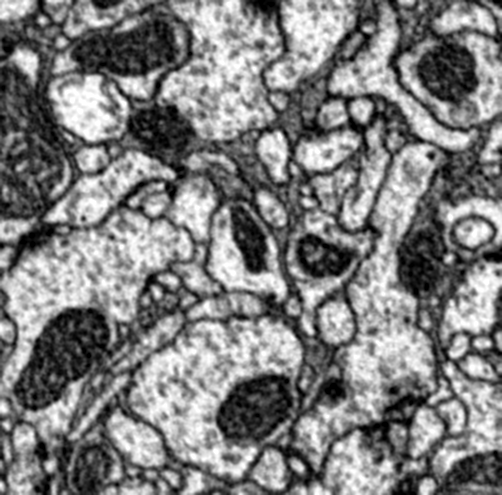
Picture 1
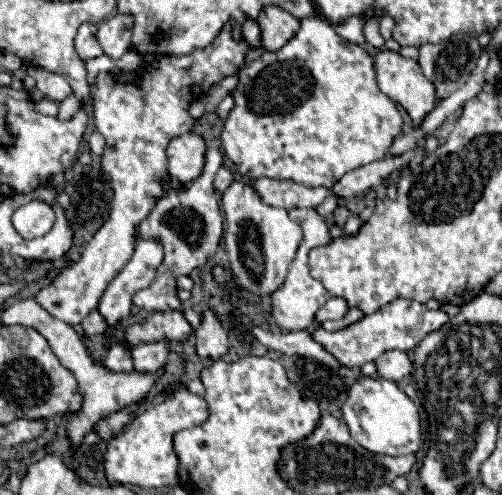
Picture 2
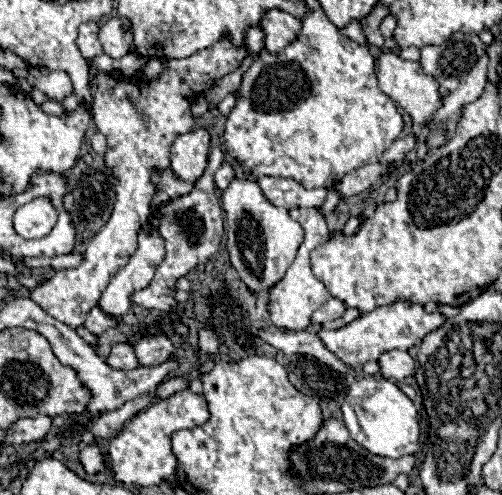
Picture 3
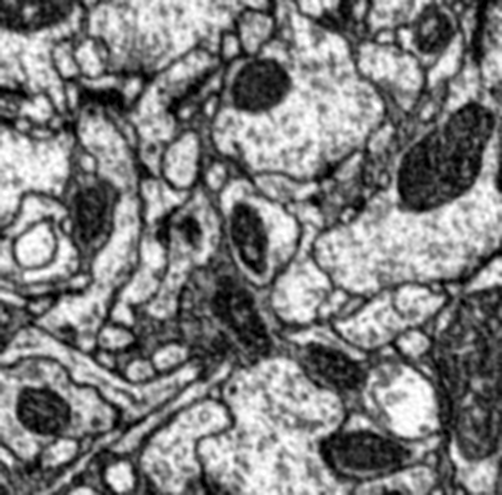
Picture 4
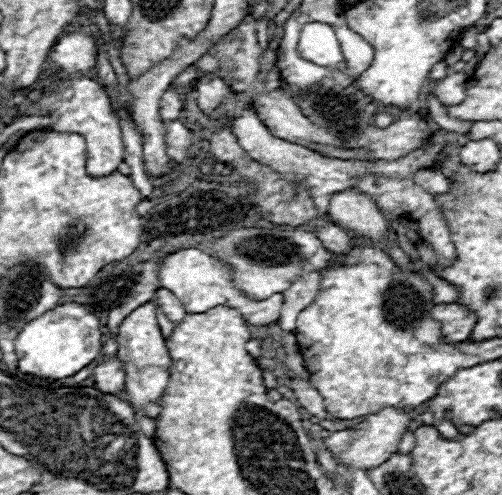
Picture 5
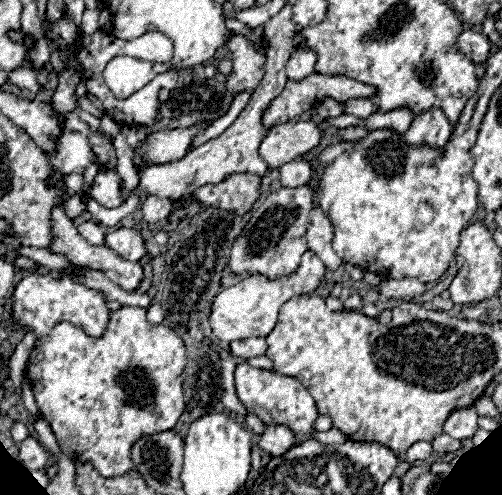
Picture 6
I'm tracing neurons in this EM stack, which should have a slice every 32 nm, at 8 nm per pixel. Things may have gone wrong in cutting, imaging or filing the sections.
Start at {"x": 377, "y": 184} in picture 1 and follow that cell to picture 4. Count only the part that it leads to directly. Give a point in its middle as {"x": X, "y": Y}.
{"x": 160, "y": 199}

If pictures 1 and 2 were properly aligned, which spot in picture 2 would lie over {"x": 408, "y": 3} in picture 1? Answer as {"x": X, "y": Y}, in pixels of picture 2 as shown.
{"x": 50, "y": 457}

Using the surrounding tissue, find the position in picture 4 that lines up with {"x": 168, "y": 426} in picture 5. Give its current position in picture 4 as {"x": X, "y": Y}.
{"x": 447, "y": 270}

